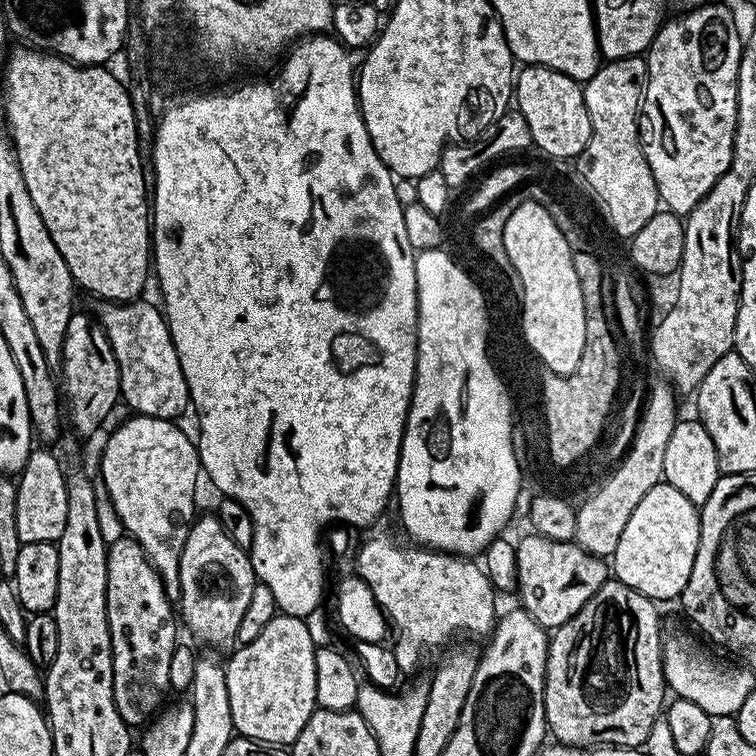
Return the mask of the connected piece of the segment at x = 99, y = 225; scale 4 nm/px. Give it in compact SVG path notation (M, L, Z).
M27 46L14 48L7 53L8 65L4 68L4 120L8 123L7 135L16 151L18 166L22 166L22 178L26 181L26 190L30 190L30 199L34 206L38 206L38 214L42 214L42 222L46 222L46 230L50 230L50 238L54 238L54 246L58 246L58 254L62 254L65 259L77 289L85 288L90 295L101 296L99 299L104 302L135 300L143 293L140 291L144 283L150 280L150 199L142 184L138 134L135 133L134 111L127 96L125 81L119 75L116 77L114 73L107 72L104 66L73 64L62 56Z

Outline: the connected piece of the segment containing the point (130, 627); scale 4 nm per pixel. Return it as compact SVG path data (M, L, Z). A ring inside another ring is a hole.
M125 534L107 547L106 610L112 639L114 702L122 722L144 726L161 711L164 695L170 692L170 657L178 643L178 616L138 541Z

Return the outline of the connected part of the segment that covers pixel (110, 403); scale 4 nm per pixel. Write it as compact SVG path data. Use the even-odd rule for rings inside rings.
M76 310L66 327L64 345L61 350L62 371L64 370L64 384L62 380L62 392L68 395L68 406L66 402L66 416L72 419L71 431L77 437L92 436L108 420L108 415L116 408L116 403L121 403L120 395L120 371L118 370L118 358L114 358L114 350L110 346L110 338L106 330L101 326L95 315L87 316L81 310Z

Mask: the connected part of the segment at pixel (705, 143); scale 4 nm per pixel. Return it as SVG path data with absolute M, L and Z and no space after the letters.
M722 2L722 4L704 4L701 8L692 8L689 12L674 17L673 20L671 18L665 19L661 23L659 30L656 31L656 37L652 40L652 47L646 53L648 78L642 97L642 115L638 120L640 125L640 149L644 151L644 162L650 170L650 174L654 174L654 182L660 195L661 205L667 211L674 212L681 218L687 217L688 213L694 210L694 206L698 206L698 202L702 202L702 198L706 194L710 194L714 182L718 182L718 178L722 178L722 174L726 174L726 170L730 166L732 147L734 146L734 130L738 118L738 90L736 89L736 83L738 82L738 70L740 69L741 47L742 37L738 34L738 30L735 29L734 18L731 17L729 5Z

